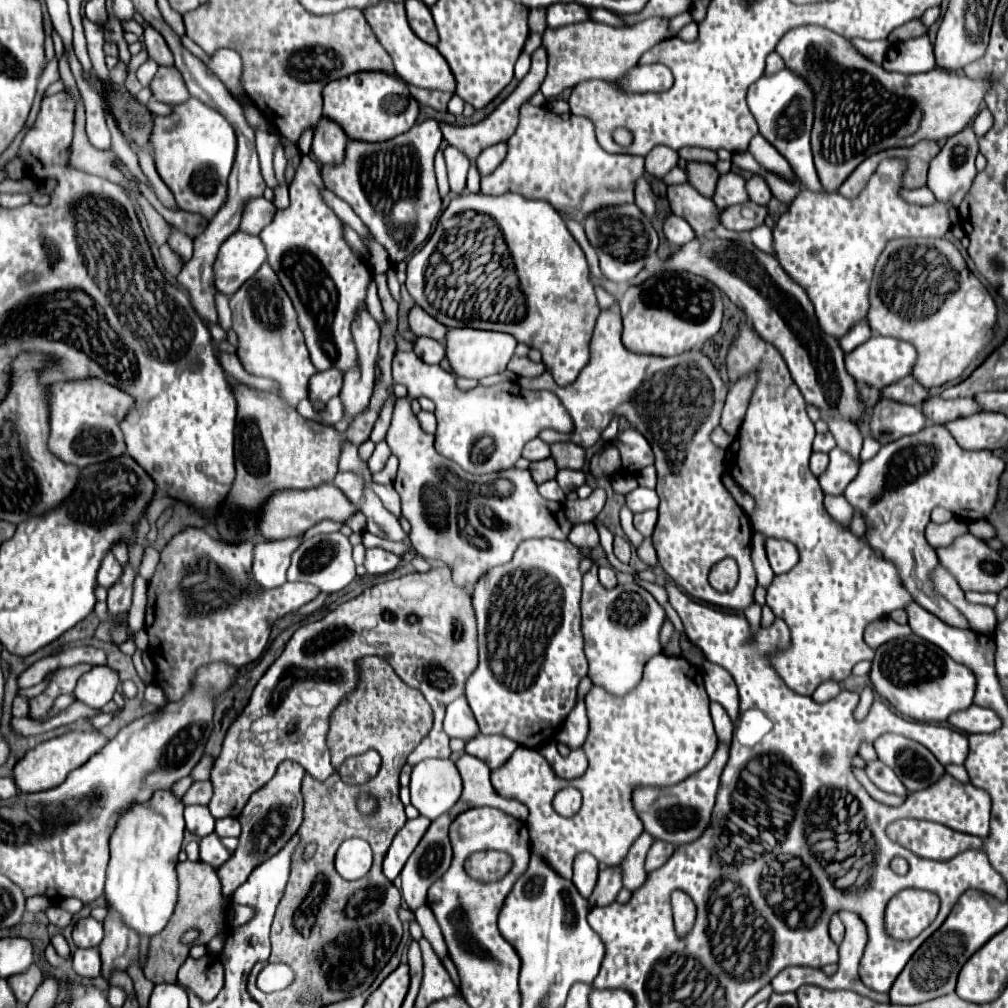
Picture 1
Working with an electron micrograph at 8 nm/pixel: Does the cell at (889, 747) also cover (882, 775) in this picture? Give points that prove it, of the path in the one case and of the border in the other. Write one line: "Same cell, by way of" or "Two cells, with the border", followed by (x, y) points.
Two cells, with the border (878, 759), (881, 759), (881, 762), (884, 762), (897, 774), (899, 780), (903, 782), (908, 790), (908, 793)

